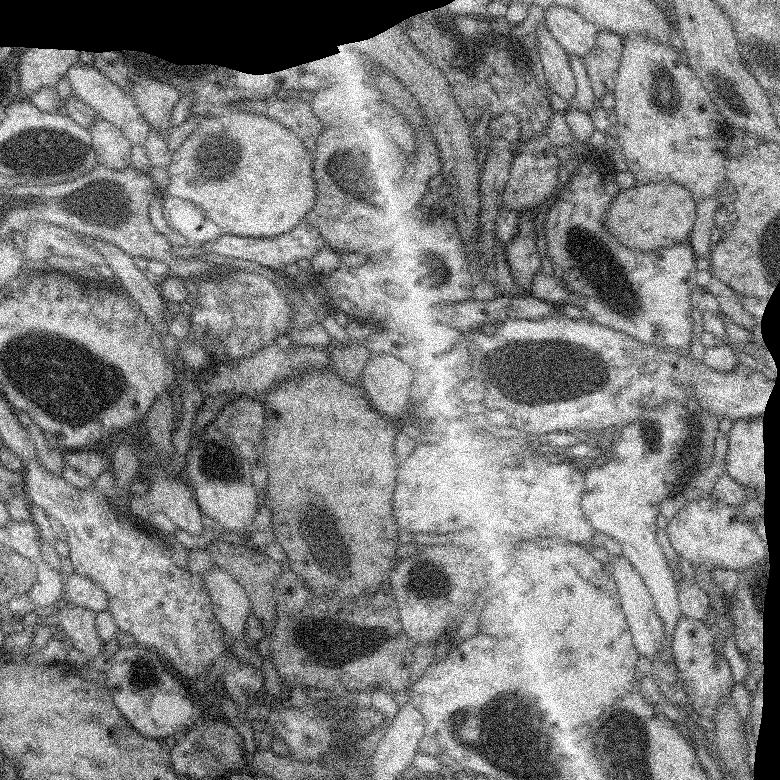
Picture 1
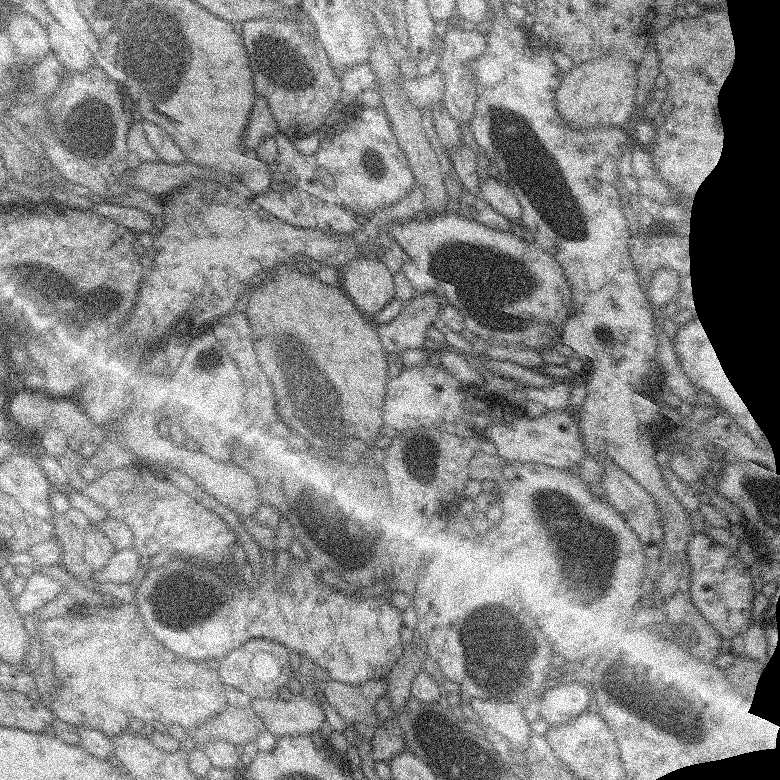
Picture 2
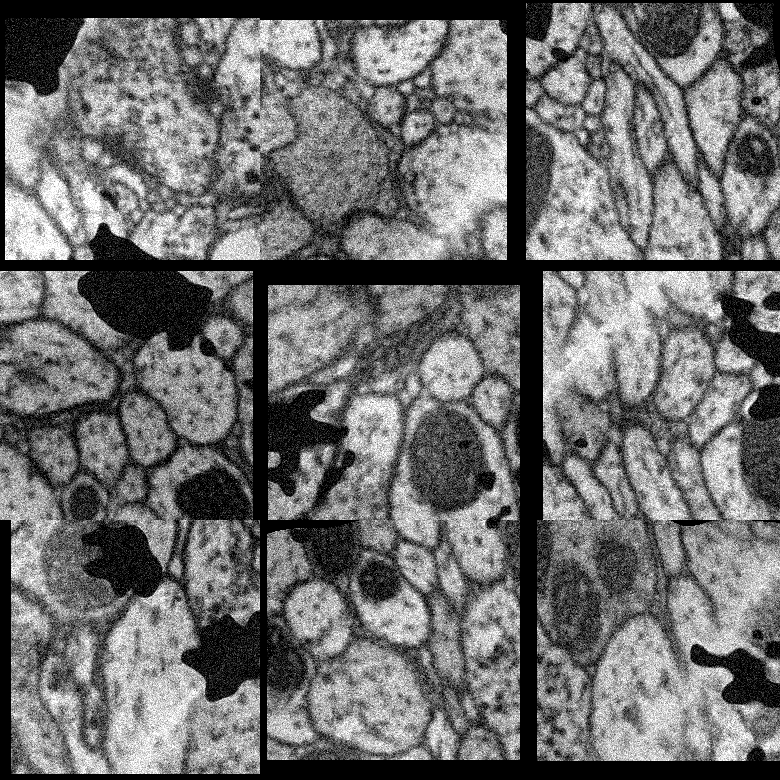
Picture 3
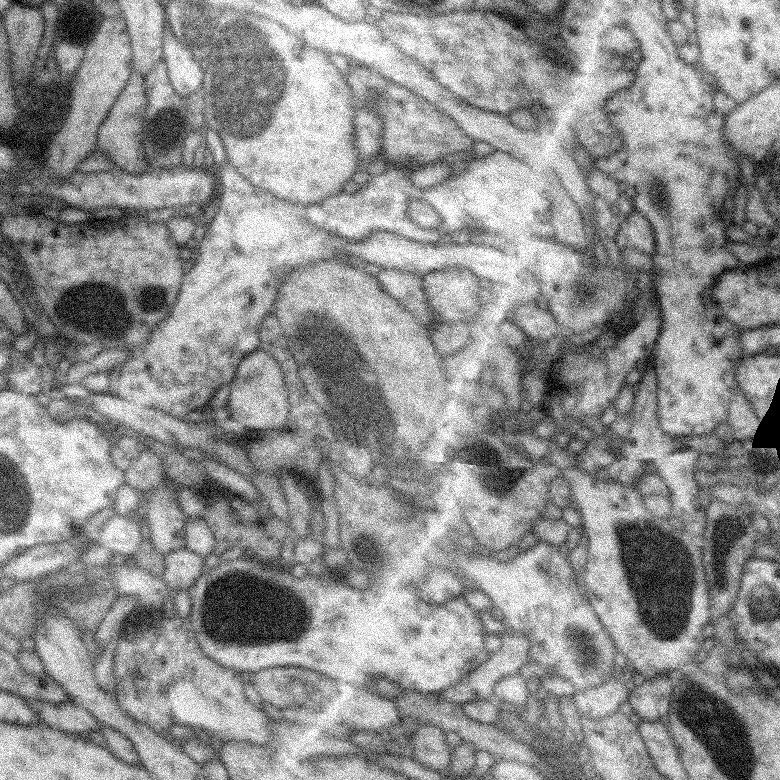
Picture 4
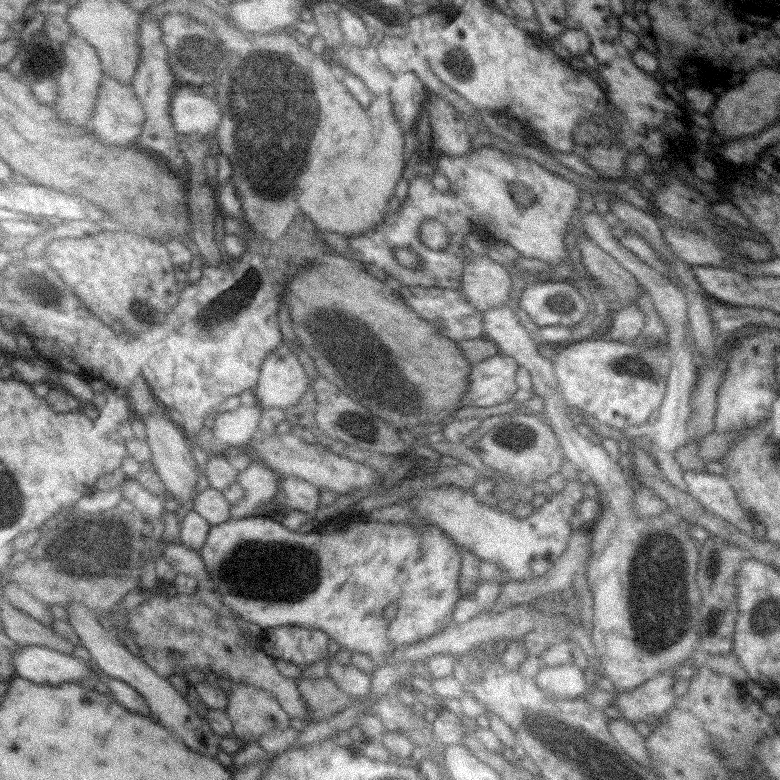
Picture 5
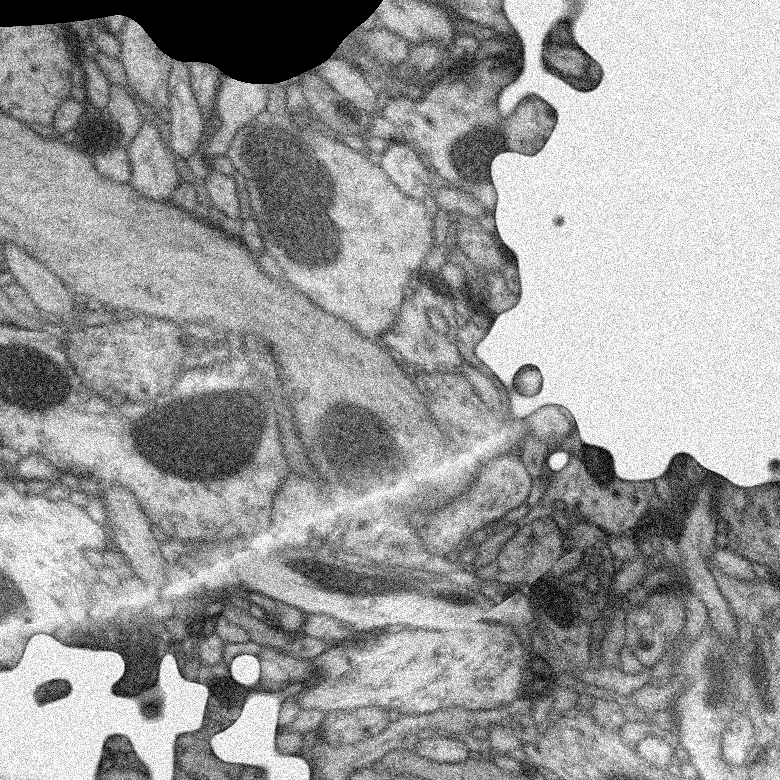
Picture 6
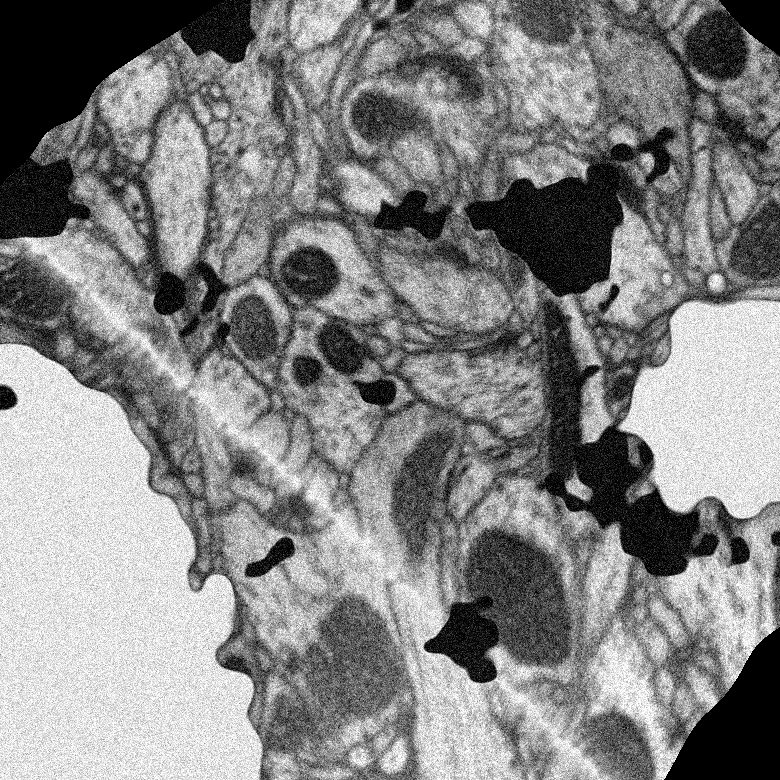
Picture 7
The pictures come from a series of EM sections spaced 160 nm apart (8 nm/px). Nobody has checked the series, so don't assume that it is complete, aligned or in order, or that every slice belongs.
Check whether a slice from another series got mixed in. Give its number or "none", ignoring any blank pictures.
3

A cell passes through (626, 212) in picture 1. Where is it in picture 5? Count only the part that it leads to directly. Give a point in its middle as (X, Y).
(761, 98)

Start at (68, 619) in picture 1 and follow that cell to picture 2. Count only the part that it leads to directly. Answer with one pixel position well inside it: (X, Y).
(97, 551)

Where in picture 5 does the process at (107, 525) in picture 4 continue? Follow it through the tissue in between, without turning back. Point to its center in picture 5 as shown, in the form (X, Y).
(142, 500)

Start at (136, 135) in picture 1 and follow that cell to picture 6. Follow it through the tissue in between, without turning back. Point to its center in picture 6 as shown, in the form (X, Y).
(221, 188)

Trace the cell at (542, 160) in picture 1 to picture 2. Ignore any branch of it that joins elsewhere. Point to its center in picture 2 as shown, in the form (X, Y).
(421, 92)

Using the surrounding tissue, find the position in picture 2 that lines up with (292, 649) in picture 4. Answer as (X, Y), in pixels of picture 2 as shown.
(254, 625)

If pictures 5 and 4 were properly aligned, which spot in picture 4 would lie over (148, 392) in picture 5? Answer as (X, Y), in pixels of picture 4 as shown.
(142, 421)

